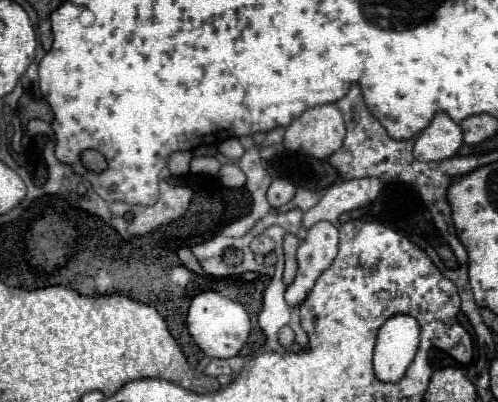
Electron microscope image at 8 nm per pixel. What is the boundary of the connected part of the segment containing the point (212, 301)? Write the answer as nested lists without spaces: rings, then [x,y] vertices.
[[[202,292],[192,298],[186,328],[194,342],[210,358],[232,358],[236,356],[250,336],[250,316],[240,302],[220,296],[218,292]]]

